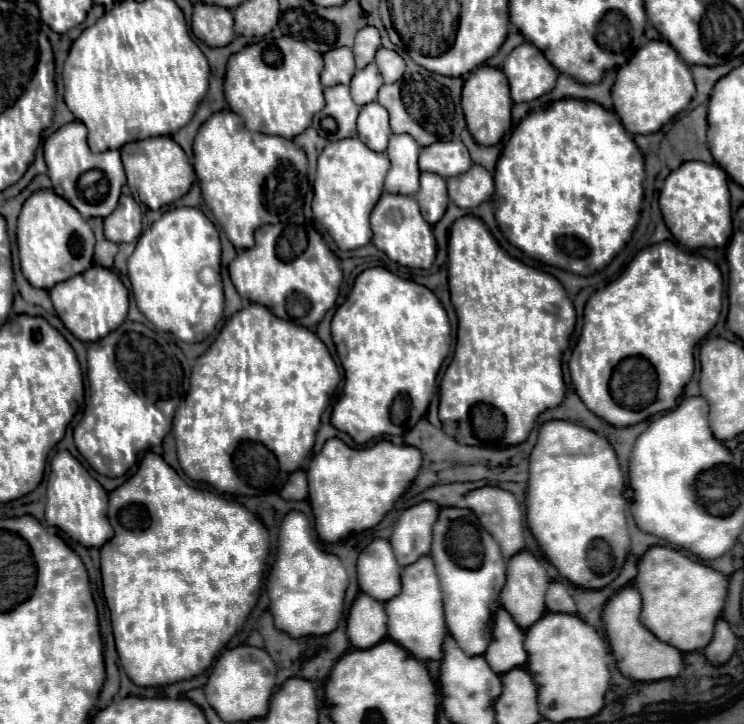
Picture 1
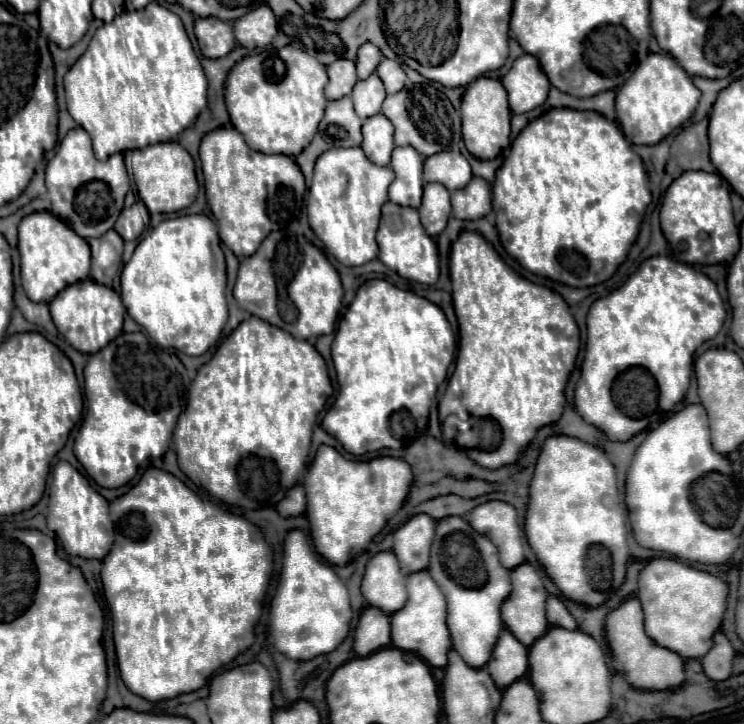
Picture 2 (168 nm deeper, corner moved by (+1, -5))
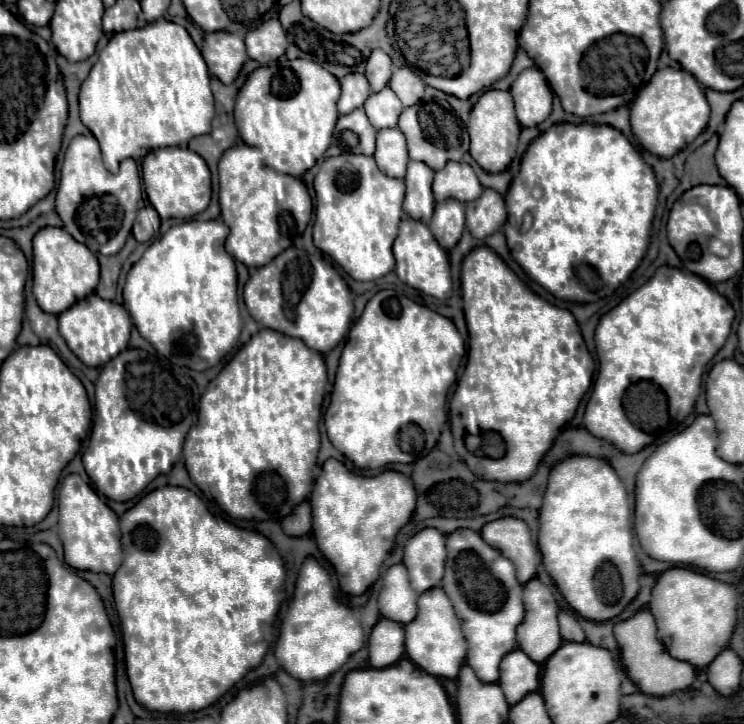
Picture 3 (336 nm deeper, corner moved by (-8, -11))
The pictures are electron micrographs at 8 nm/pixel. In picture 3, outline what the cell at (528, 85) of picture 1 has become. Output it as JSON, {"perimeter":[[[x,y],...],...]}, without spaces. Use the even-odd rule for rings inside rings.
{"perimeter":[[[538,67],[524,69],[512,83],[510,93],[514,97],[516,117],[522,127],[534,127],[542,123],[552,111],[554,95]]]}

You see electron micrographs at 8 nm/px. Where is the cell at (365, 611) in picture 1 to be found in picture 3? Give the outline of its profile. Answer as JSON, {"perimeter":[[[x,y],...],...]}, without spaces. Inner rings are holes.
{"perimeter":[[[380,619],[368,639],[368,659],[372,667],[388,667],[404,655],[404,629],[392,619]]]}

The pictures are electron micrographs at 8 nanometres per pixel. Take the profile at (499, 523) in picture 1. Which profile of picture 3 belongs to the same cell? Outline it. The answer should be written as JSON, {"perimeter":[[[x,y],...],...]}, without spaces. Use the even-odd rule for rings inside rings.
{"perimeter":[[[502,517],[490,521],[480,531],[482,539],[496,547],[516,567],[516,577],[524,585],[536,575],[538,549],[532,543],[528,525],[516,517]]]}

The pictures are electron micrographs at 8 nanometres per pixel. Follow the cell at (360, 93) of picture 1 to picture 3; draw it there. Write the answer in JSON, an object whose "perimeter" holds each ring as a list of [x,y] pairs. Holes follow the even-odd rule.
{"perimeter":[[[384,87],[384,91],[372,93],[366,99],[364,109],[366,109],[368,121],[376,129],[386,129],[386,127],[396,127],[398,115],[402,113],[402,103],[390,87]]]}

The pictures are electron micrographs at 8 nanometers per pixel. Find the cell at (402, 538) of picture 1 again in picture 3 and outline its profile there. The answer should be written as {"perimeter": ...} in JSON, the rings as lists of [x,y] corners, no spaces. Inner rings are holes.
{"perimeter":[[[426,527],[408,539],[404,547],[404,565],[414,591],[424,593],[440,585],[446,561],[444,541],[444,533],[434,527]]]}

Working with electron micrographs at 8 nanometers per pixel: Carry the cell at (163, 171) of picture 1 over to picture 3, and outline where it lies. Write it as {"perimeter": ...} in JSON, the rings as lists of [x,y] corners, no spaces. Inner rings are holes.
{"perimeter":[[[164,147],[148,153],[142,161],[142,179],[146,195],[162,219],[188,219],[202,213],[210,203],[212,187],[208,165],[190,149]]]}

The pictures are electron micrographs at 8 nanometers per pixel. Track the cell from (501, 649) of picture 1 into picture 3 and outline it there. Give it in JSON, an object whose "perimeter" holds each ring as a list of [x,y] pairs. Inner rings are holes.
{"perimeter":[[[510,651],[500,663],[500,679],[498,679],[508,705],[518,703],[526,693],[538,691],[540,687],[540,665],[532,663],[524,651]]]}

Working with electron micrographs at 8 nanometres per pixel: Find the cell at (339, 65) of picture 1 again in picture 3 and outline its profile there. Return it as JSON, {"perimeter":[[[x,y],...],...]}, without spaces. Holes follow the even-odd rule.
{"perimeter":[[[362,73],[346,75],[344,79],[340,79],[340,87],[342,87],[342,97],[338,101],[340,115],[346,115],[346,113],[362,107],[370,95],[368,79]]]}

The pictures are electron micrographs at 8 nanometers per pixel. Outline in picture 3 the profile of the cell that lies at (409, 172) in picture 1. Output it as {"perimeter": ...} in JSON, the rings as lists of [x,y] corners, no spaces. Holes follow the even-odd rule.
{"perimeter":[[[410,161],[406,171],[406,199],[404,199],[404,211],[412,219],[418,221],[430,221],[434,211],[434,197],[432,197],[432,175],[434,171],[430,167],[424,167],[420,161]]]}

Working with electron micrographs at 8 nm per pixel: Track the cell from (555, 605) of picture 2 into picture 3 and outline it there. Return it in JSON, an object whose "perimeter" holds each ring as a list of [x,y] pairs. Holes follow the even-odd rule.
{"perimeter":[[[560,611],[560,633],[562,633],[562,639],[564,641],[584,641],[584,631],[582,627],[578,625],[578,621],[568,615],[566,611]]]}

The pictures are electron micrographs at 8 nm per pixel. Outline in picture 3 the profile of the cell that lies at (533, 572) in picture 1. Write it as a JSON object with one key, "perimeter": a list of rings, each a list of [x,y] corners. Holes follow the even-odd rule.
{"perimeter":[[[536,577],[536,579],[530,579],[526,585],[524,585],[524,607],[526,607],[526,617],[524,617],[524,623],[520,623],[520,627],[516,629],[516,641],[518,641],[518,647],[536,663],[544,663],[562,643],[562,637],[560,637],[560,631],[558,631],[558,621],[556,621],[556,615],[558,615],[558,605],[550,593],[550,589]]]}

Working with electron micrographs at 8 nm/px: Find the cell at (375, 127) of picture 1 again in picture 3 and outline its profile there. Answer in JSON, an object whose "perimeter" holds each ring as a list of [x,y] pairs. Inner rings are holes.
{"perimeter":[[[398,127],[378,131],[374,159],[380,167],[380,171],[384,171],[388,177],[402,179],[406,175],[408,151],[406,151],[404,133]]]}

